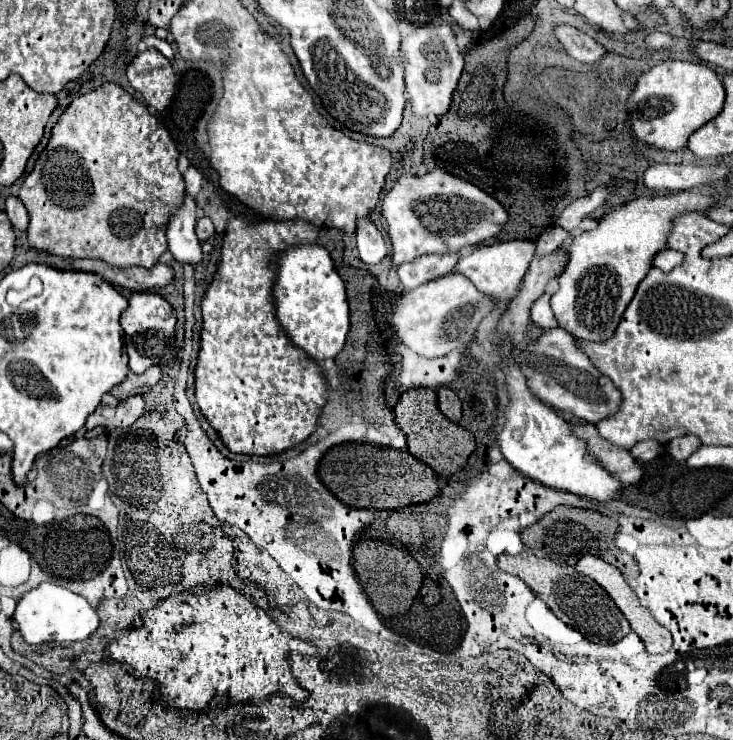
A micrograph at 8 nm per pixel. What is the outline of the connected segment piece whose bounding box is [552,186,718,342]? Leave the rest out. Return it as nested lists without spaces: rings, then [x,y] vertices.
[[[700,186],[668,198],[638,198],[630,204],[612,208],[594,230],[574,236],[568,248],[568,266],[558,276],[560,288],[552,294],[552,310],[558,326],[570,336],[586,342],[604,342],[612,338],[640,280],[652,268],[654,254],[666,248],[672,218],[692,210],[704,212],[716,202],[714,186]]]

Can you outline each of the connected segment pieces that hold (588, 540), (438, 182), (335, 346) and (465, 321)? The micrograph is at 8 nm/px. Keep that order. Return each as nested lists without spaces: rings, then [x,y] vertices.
[[[558,506],[552,512],[548,512],[544,518],[540,518],[534,526],[526,528],[522,532],[522,542],[538,556],[550,558],[558,564],[570,564],[574,566],[584,554],[598,556],[606,560],[608,564],[616,566],[622,570],[626,578],[636,578],[638,574],[638,564],[636,560],[618,550],[614,544],[614,536],[618,532],[618,520],[610,516],[602,516],[594,510],[580,510],[580,508],[570,508],[570,506]]]
[[[442,168],[424,176],[400,176],[382,200],[382,216],[392,242],[392,268],[412,262],[422,254],[444,254],[448,250],[478,246],[494,238],[506,224],[504,206],[476,184]]]
[[[296,246],[276,260],[278,278],[274,284],[274,306],[290,340],[314,360],[334,358],[346,340],[350,318],[344,280],[334,270],[332,258],[322,246]]]
[[[452,272],[432,282],[426,282],[410,292],[404,292],[394,304],[390,326],[406,348],[416,352],[418,356],[436,358],[446,356],[460,344],[470,342],[478,324],[490,312],[492,308],[488,306],[488,302],[484,302],[484,296],[476,290],[476,286],[462,274]]]

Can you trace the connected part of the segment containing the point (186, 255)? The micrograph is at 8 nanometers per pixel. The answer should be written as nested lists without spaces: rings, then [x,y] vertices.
[[[184,194],[178,210],[170,214],[170,222],[166,230],[168,250],[180,264],[200,264],[202,262],[200,240],[194,234],[196,218],[198,218],[196,200],[190,194]]]

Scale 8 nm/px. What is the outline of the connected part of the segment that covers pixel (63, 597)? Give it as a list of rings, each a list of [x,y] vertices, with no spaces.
[[[42,582],[38,588],[26,592],[18,600],[12,618],[18,624],[18,632],[22,634],[24,642],[28,644],[72,644],[78,640],[86,640],[90,634],[94,634],[100,622],[96,610],[86,602],[84,596],[76,596],[70,590],[48,582]]]

